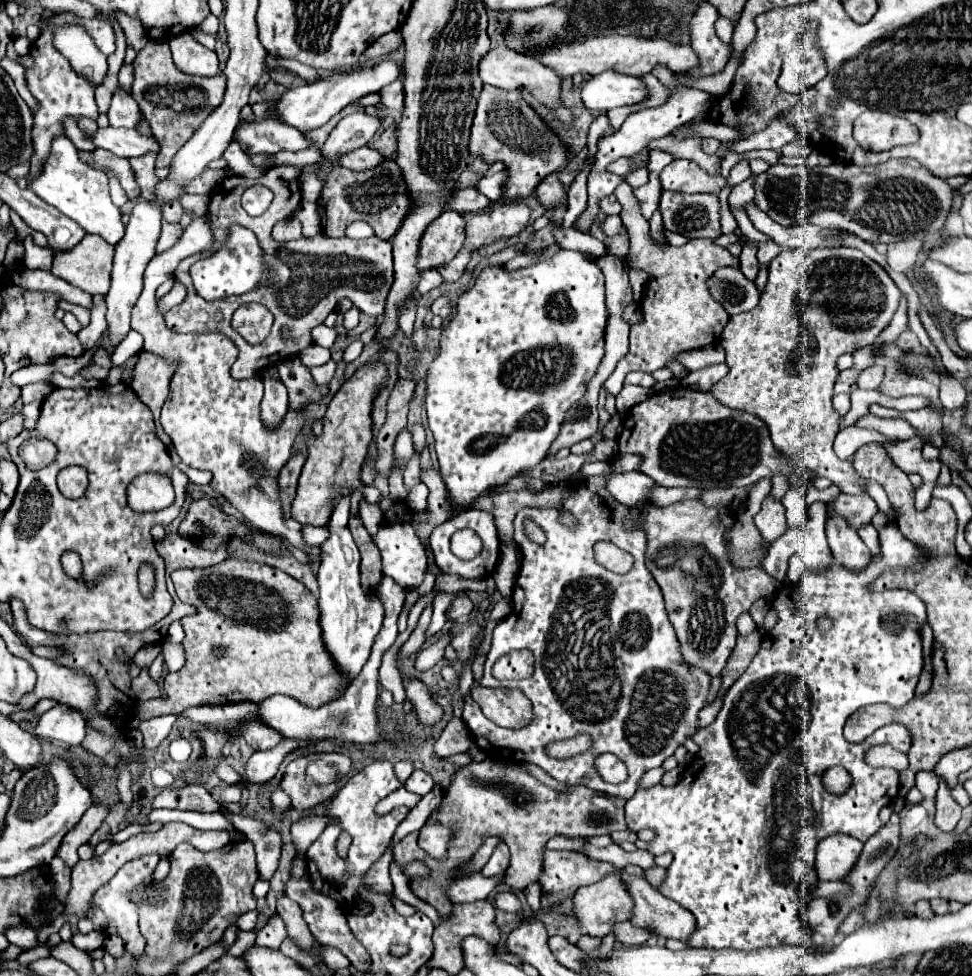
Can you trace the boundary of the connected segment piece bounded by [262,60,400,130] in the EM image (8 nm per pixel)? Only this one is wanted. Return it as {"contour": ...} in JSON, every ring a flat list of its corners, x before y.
{"contour":[[382,60,374,68,360,68,360,72,334,74,328,78,320,78,318,82,286,90,282,94,282,98,274,106,268,108,268,112,262,120,280,120,298,130,314,130,314,128,320,128,322,124,326,124,334,114,338,114,344,106,352,104,356,98,378,92,380,88,394,82,398,76,400,76,398,64,394,60]]}

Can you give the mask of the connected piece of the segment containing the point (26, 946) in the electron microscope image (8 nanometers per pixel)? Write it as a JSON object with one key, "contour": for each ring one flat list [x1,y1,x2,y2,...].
{"contour":[[16,928,16,930,6,930,4,934,6,934,6,938,8,938,10,944,20,946,22,950,32,950,32,948,40,946,36,930,30,930,30,928]]}

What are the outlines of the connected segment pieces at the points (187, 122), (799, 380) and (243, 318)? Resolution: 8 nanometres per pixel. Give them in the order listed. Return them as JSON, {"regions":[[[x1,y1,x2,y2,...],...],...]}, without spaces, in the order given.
{"regions":[[[148,40,148,44,138,52,134,60,134,84,132,98,138,102,146,122,152,126,152,132,160,144,160,154,156,158,158,166,168,166,172,156,190,136,198,130,198,126,208,118,210,110,222,104,226,92,226,76,218,74,212,78,188,76,180,72,170,54,170,46,164,40]],[[856,248,784,250,770,262,768,270,770,276,760,304,754,310,732,316,722,332,720,344,726,350,730,372,710,392,726,406,762,418,770,428,774,446,788,456,804,460,816,476,828,478,846,494,864,494,862,478,852,462,840,460,832,450,834,436,838,434,838,416,832,410,832,388,838,378,836,360,842,354,870,346,890,324,902,294,880,264]],[[242,304,234,312,234,328,240,334,240,328,256,328,256,322,272,322,270,310,262,304]]]}

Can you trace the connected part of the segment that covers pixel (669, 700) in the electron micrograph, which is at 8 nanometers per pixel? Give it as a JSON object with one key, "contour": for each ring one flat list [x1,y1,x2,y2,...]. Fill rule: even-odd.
{"contour":[[618,454,610,462,610,472,590,476,586,480,580,480,578,486,570,482,570,494,562,500,562,508,574,512,580,520,580,526,570,530,558,522,558,508,522,508,514,518,514,530,516,530,516,546,522,556,520,572,518,572,518,584,514,590,514,602,512,612,496,626,490,652,486,656,484,674,478,680,480,686,486,688,518,688,522,690,528,700,534,704,534,720,518,730,500,728,494,722,486,720,484,714,476,714,476,702,472,700,470,692,464,698,464,714,462,720,466,722,468,730,474,734,474,742,492,758,502,760,508,764,514,762,534,762,540,768,544,768,550,776,556,780,576,782,586,778,586,786,592,790,604,792,611,796,630,798,638,790,640,776,650,770,658,768,666,758,674,754,678,746,682,746,688,738,692,738,698,730,698,712,704,708,710,692,710,674,704,670,698,670,696,666,690,666,684,662,678,638,674,638,674,628,668,622,668,614,664,608,664,598,660,592,660,586,654,582,654,576,644,566,644,552,646,552,646,532,640,526,638,520,630,518,630,508,616,502,612,494,606,490,606,482,614,474,626,474,632,470,638,470,642,466,642,456,638,454],[526,516,532,516,544,530,546,530,546,544,538,546,526,540,522,520],[598,540,610,540,618,548,634,554,634,566,626,574,616,574,606,570,594,560,592,546],[528,648,536,656,536,672,526,680,506,680,500,682,492,678,492,664,512,652],[610,654,616,656,620,662,622,658,622,674,610,674],[578,732,586,732,594,738,594,750,568,758,568,760,554,760,546,756,544,746,552,740,570,738],[610,752,616,754,628,768,628,778,622,784,608,784,598,778,598,772,594,770,594,756]]}

